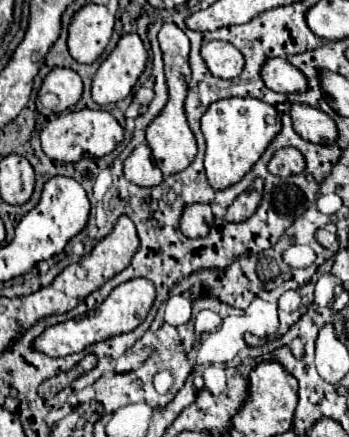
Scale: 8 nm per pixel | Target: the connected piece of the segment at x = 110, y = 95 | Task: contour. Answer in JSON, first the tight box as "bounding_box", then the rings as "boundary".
{"bounding_box":[93,35,147,105],"boundary":[[[139,35],[121,37],[93,79],[93,101],[99,105],[125,99],[147,65],[147,49]]]}

